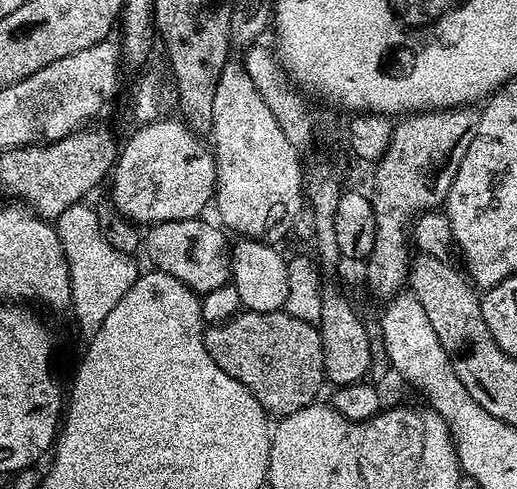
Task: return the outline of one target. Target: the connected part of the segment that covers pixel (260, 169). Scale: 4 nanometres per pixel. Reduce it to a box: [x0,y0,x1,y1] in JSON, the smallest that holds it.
[210,63,305,242]

